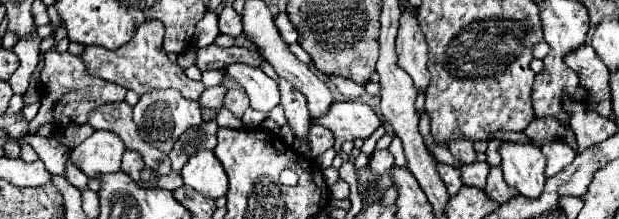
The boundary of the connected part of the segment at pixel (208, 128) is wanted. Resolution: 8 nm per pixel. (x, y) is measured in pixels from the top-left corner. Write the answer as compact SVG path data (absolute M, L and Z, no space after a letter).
M204 121L202 125L196 125L194 129L188 129L186 133L182 133L182 137L178 137L172 151L168 153L168 157L172 161L172 169L180 171L182 165L194 153L204 151L204 149L208 149L208 151L214 149L216 147L216 129L218 129L216 121Z

